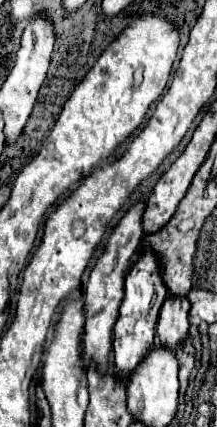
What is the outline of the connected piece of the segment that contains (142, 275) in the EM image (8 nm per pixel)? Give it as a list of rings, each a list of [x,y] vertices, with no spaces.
[[[143,253],[135,267],[125,275],[125,297],[119,309],[119,319],[115,323],[113,335],[113,351],[115,351],[115,377],[129,383],[131,373],[139,367],[139,361],[147,355],[147,351],[155,345],[155,325],[157,315],[167,299],[167,289],[161,281],[161,269],[153,253]]]

